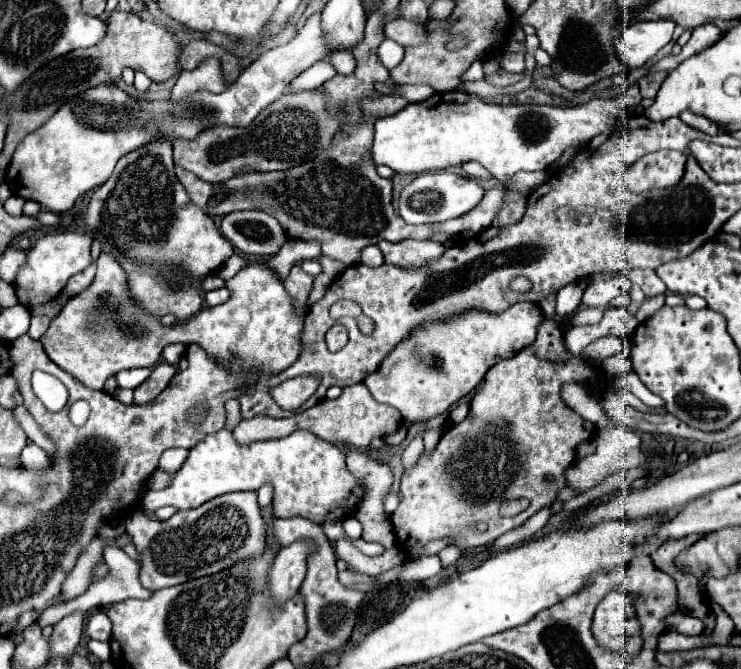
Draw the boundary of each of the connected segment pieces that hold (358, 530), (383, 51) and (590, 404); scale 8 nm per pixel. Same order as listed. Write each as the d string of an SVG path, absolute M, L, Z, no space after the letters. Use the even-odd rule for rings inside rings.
M350 518L343 521L343 529L351 539L359 539L362 535L362 525L356 518Z
M384 40L382 42L382 48L378 48L378 58L380 58L382 66L386 66L388 70L392 70L392 68L396 68L402 62L404 48L400 44L394 44L390 40ZM390 44L392 44L392 50L390 50Z
M567 383L562 386L562 400L582 418L594 422L598 428L616 424L614 420L606 418L604 410L598 406L598 400L590 395L582 386L576 383Z

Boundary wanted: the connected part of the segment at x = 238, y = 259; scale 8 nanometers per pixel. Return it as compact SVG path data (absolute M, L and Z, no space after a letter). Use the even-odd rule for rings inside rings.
M234 254L220 270L218 270L218 274L220 276L224 276L224 280L230 280L234 274L238 274L240 270L242 270L242 266L246 266L248 264L248 260L244 258L244 256L238 256L238 254Z

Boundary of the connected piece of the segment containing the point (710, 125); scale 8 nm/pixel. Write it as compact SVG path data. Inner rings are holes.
M684 111L679 115L679 118L689 126L701 130L711 136L715 136L719 133L717 125L702 115Z

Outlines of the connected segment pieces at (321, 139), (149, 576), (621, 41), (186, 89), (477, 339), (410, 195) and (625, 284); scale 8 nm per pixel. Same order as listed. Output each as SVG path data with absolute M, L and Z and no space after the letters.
M320 92L284 94L246 128L216 126L194 140L174 140L174 164L212 184L226 182L246 172L286 170L326 150L338 128L342 128L340 120L326 114L324 96Z
M252 490L222 494L196 510L180 510L166 522L150 520L144 512L132 514L126 520L126 530L142 556L142 586L152 592L162 590L230 568L240 558L262 554L266 526L256 498L258 494Z
M668 20L662 22L642 22L626 28L620 38L616 38L616 54L628 70L642 68L650 58L664 48L674 34L674 26Z
M206 58L198 68L194 70L186 70L180 74L180 78L176 80L174 88L172 88L172 100L182 100L184 96L188 96L190 92L196 90L210 90L210 92L224 92L230 84L226 84L224 80L224 72L222 72L222 62L220 60L212 60Z
M518 302L500 316L466 312L458 316L458 320L450 320L450 324L430 324L430 328L420 328L406 338L406 342L398 344L382 362L380 370L370 374L364 384L378 402L398 408L404 420L424 422L446 412L474 390L498 360L512 358L522 348L530 346L536 340L540 324L542 308L532 302Z
M426 172L402 190L398 212L408 224L444 222L444 220L468 214L472 208L480 204L484 194L486 190L474 178L464 178L458 174L450 174L450 172Z
M616 276L610 280L594 282L584 290L582 296L582 306L596 306L596 308L606 308L612 298L620 294L630 292L630 280L624 276Z

